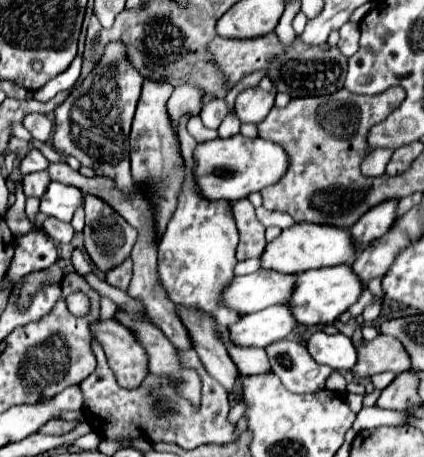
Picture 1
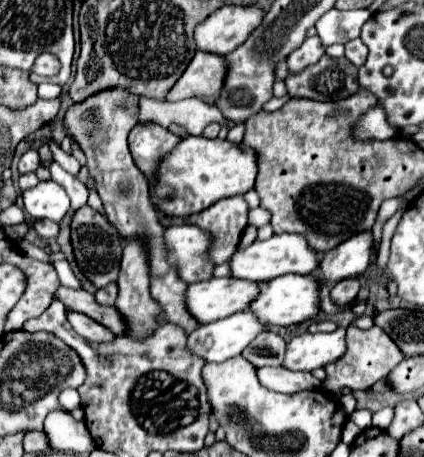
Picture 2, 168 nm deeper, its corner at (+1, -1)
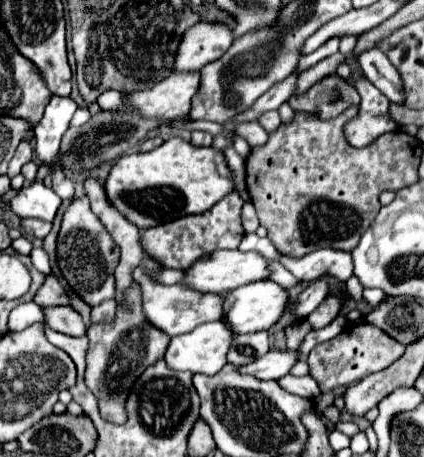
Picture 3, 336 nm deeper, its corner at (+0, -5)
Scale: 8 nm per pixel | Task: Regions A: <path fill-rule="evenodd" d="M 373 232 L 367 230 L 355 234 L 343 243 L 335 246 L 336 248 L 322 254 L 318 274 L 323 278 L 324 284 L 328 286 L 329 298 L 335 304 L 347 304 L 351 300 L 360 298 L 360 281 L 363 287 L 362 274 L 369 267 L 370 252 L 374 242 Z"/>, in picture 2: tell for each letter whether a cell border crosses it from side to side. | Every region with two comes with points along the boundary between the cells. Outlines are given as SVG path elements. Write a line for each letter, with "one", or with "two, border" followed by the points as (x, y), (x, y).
A: two, border (361, 278), (358, 276), (348, 276), (328, 286)

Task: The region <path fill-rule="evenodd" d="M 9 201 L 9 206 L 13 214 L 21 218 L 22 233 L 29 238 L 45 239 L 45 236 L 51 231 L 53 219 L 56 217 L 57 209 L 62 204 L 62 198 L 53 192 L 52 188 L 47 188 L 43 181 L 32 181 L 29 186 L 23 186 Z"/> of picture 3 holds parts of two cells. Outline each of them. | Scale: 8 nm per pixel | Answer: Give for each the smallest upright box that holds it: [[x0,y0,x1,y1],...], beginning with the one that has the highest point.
[[9,181,62,222],[21,219,52,239]]

